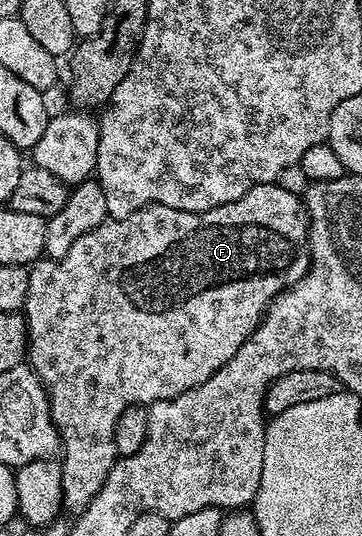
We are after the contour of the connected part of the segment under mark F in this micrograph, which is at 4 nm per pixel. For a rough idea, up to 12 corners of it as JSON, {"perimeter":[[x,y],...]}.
{"perimeter":[[280,183],[149,204],[29,268],[80,514],[129,408],[211,378],[309,272]]}

